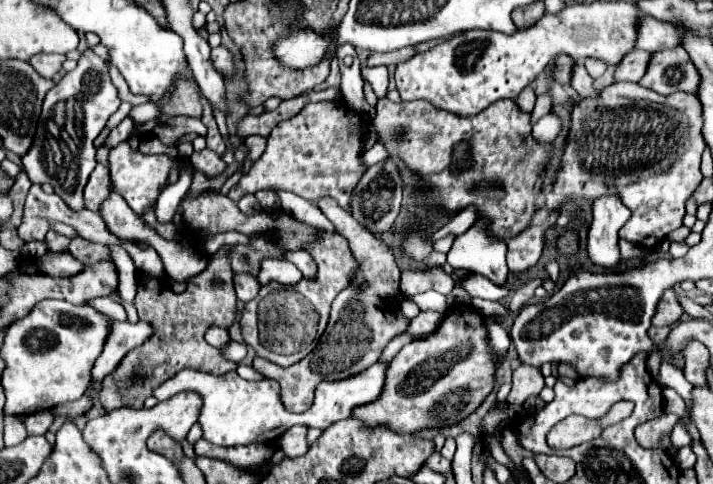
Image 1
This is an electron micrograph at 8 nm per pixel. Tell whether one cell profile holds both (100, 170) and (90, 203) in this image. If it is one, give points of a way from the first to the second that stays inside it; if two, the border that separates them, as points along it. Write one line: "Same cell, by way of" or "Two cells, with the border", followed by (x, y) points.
Same cell, by way of (101, 188)

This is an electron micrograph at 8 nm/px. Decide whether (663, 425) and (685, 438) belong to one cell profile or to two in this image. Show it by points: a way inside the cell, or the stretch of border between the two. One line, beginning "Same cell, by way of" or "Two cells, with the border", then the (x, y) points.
Two cells, with the border (678, 448), (676, 448), (673, 445), (673, 443), (671, 443), (671, 433), (673, 432), (675, 425), (679, 422), (680, 419)

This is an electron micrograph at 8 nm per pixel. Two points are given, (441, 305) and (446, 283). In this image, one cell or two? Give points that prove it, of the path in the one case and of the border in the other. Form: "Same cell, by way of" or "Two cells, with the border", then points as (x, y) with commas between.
Two cells, with the border (400, 292), (403, 292), (406, 296), (413, 296), (428, 290), (435, 290), (446, 296)

